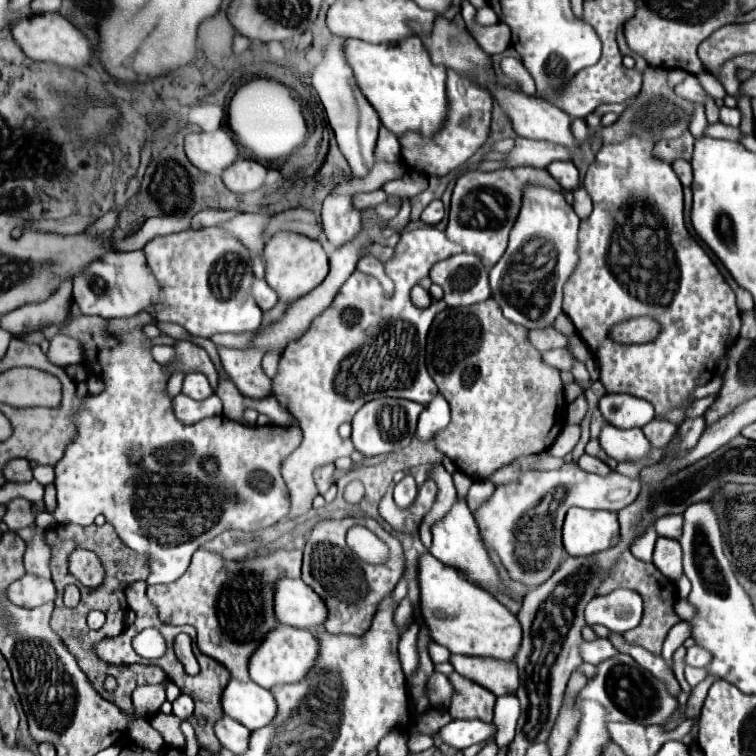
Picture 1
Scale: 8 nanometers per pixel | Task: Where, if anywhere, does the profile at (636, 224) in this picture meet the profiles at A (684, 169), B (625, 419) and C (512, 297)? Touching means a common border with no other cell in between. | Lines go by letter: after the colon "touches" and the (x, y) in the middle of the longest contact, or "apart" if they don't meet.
A: touches (677, 175)
B: touches (637, 397)
C: touches (575, 266)

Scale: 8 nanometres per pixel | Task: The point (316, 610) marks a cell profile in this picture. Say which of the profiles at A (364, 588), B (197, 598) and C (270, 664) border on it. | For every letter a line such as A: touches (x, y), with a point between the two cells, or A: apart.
A: touches (321, 599)
B: touches (274, 595)
C: touches (297, 627)

